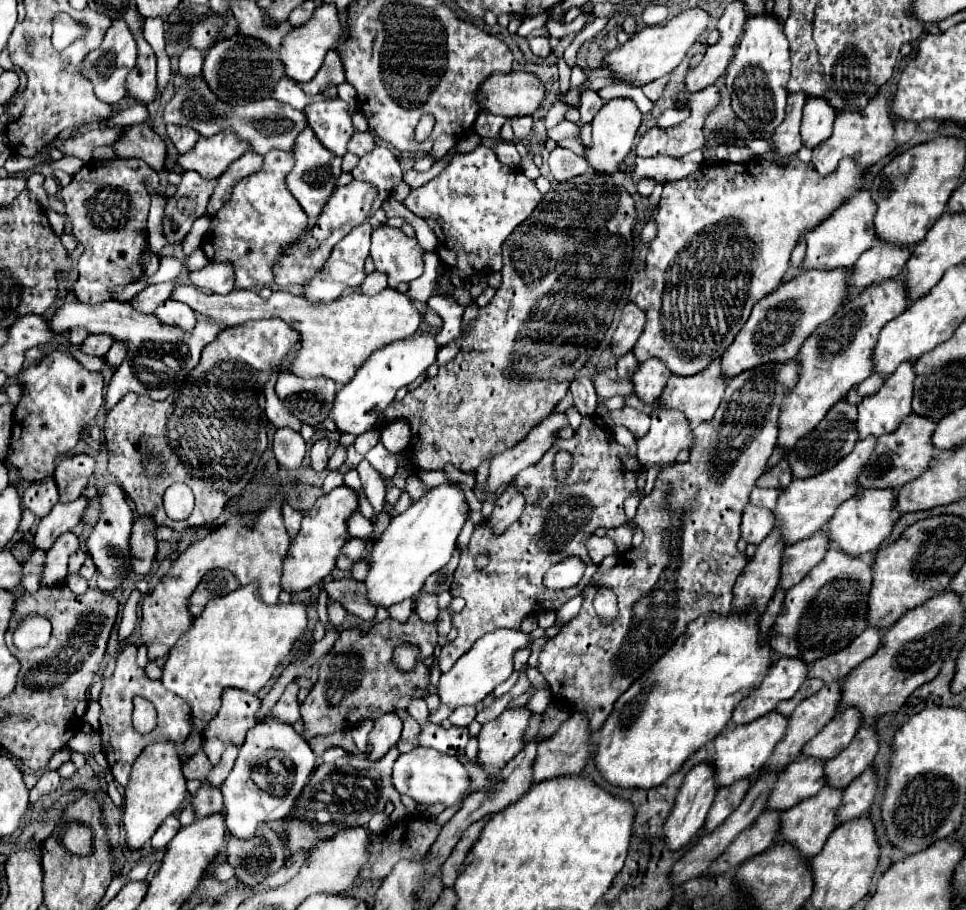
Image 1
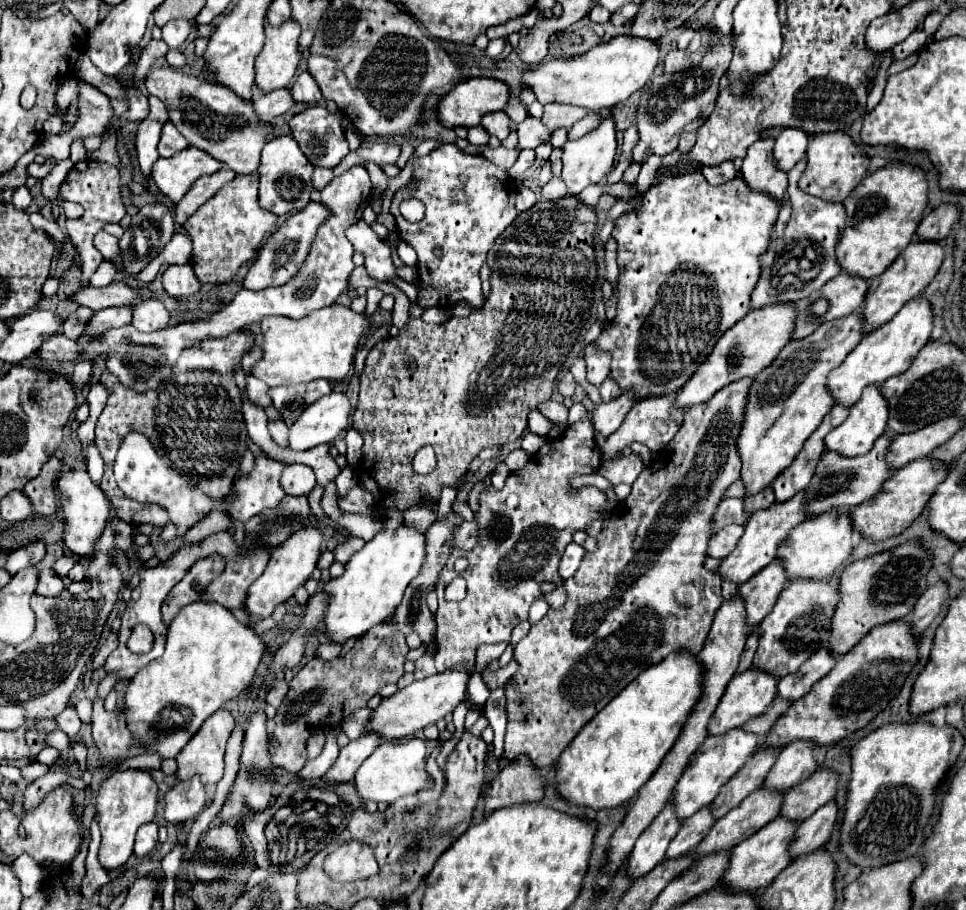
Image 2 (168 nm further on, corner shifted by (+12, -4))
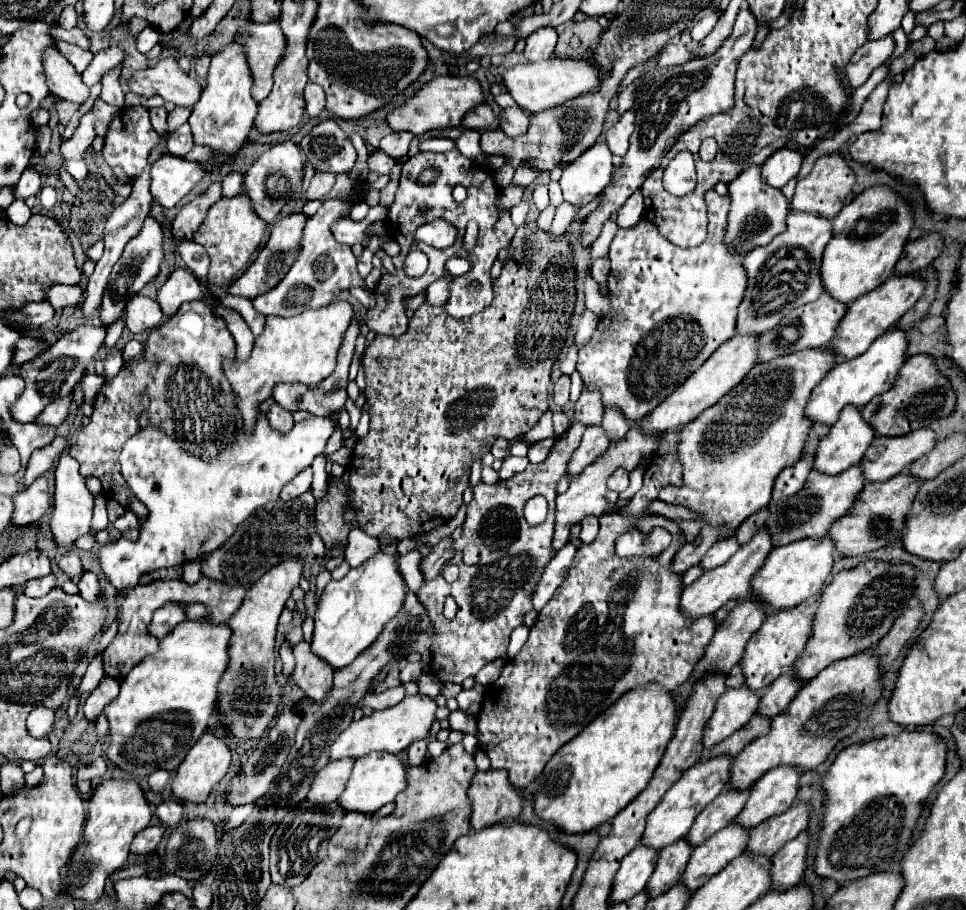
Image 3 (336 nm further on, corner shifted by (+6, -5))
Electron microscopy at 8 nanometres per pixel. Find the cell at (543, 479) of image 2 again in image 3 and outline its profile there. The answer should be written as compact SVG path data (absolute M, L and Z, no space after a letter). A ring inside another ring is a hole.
M573 422L565 434L555 438L547 460L531 472L528 468L524 471L528 478L523 478L523 472L520 472L491 486L483 482L473 486L473 498L467 504L463 534L453 542L455 556L451 562L459 566L459 578L449 584L439 574L419 590L417 596L423 608L427 608L431 628L421 632L417 642L411 644L401 656L419 652L423 670L439 678L443 684L461 684L465 678L475 678L485 664L505 656L509 634L523 624L523 616L531 610L533 588L539 582L545 564L549 564L553 556L551 542L555 530L555 486L565 476L567 460L579 446L583 430L585 426ZM537 494L547 498L549 512L545 522L531 526L523 516L523 508L525 502ZM467 542L477 544L481 550L481 560L475 566L465 566L461 562L461 550ZM447 596L453 596L457 604L457 616L453 620L443 616L443 602Z

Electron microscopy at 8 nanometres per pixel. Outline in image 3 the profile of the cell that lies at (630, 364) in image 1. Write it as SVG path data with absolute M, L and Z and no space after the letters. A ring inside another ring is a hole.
M607 410L607 414L603 416L601 426L603 426L605 436L609 438L609 442L615 444L615 442L619 442L627 436L631 422L627 422L627 418L619 410Z

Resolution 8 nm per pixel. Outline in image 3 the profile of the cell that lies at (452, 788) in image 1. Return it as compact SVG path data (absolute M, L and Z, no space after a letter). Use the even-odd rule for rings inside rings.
M371 752L359 760L355 760L351 776L347 780L345 792L339 796L337 804L345 812L363 812L363 814L375 814L381 806L387 802L393 802L395 796L405 790L405 764L389 754L389 752Z

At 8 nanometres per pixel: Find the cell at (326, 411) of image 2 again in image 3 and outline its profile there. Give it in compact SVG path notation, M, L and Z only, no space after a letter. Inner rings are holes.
M265 414L257 418L257 424L251 434L245 434L243 430L235 430L235 436L231 444L227 444L217 458L211 458L209 462L203 462L201 458L193 456L177 440L167 436L161 428L147 426L135 432L123 446L119 464L121 464L121 474L127 480L129 488L133 494L147 506L149 514L141 522L139 528L139 538L129 540L129 538L117 538L105 546L99 548L97 560L99 568L109 580L109 584L117 590L123 588L133 588L139 580L139 576L155 572L159 568L171 568L171 566L183 566L193 560L201 560L205 554L215 552L221 548L237 530L237 526L249 518L257 508L265 506L267 502L273 502L279 498L281 488L293 480L303 468L309 468L313 458L319 456L333 434L333 422L329 416L311 416L299 424L295 424L289 432L279 432L269 426Z

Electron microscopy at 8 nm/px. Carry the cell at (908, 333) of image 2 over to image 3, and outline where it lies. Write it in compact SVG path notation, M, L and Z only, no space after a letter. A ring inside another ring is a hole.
M891 328L889 332L879 336L865 354L861 354L855 360L837 364L831 372L827 372L827 376L811 392L811 396L809 396L807 404L805 404L807 418L813 424L827 424L827 426L831 426L831 424L835 424L839 412L847 404L863 408L873 396L887 392L887 388L893 386L899 368L907 360L905 350L907 350L907 336L901 330Z

